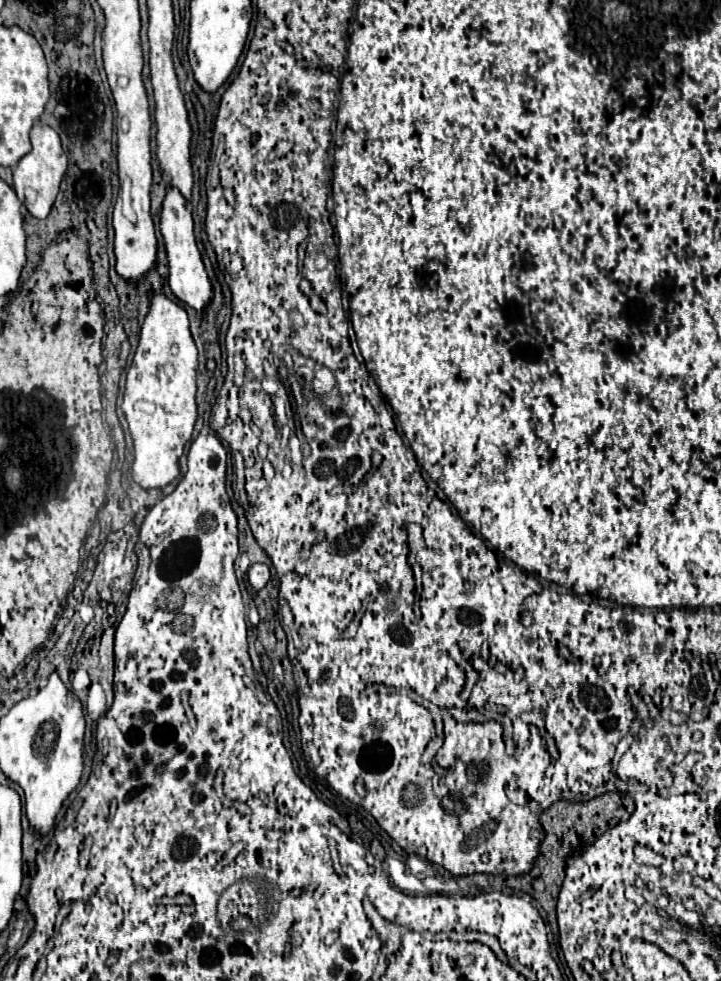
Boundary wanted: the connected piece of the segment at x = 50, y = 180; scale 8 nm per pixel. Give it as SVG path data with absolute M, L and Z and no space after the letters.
M35 124L31 128L31 152L25 154L13 168L13 188L19 196L19 200L25 204L25 208L35 218L45 218L55 202L55 196L59 192L59 184L63 180L63 174L67 170L67 156L61 148L61 140L57 132L51 126Z

